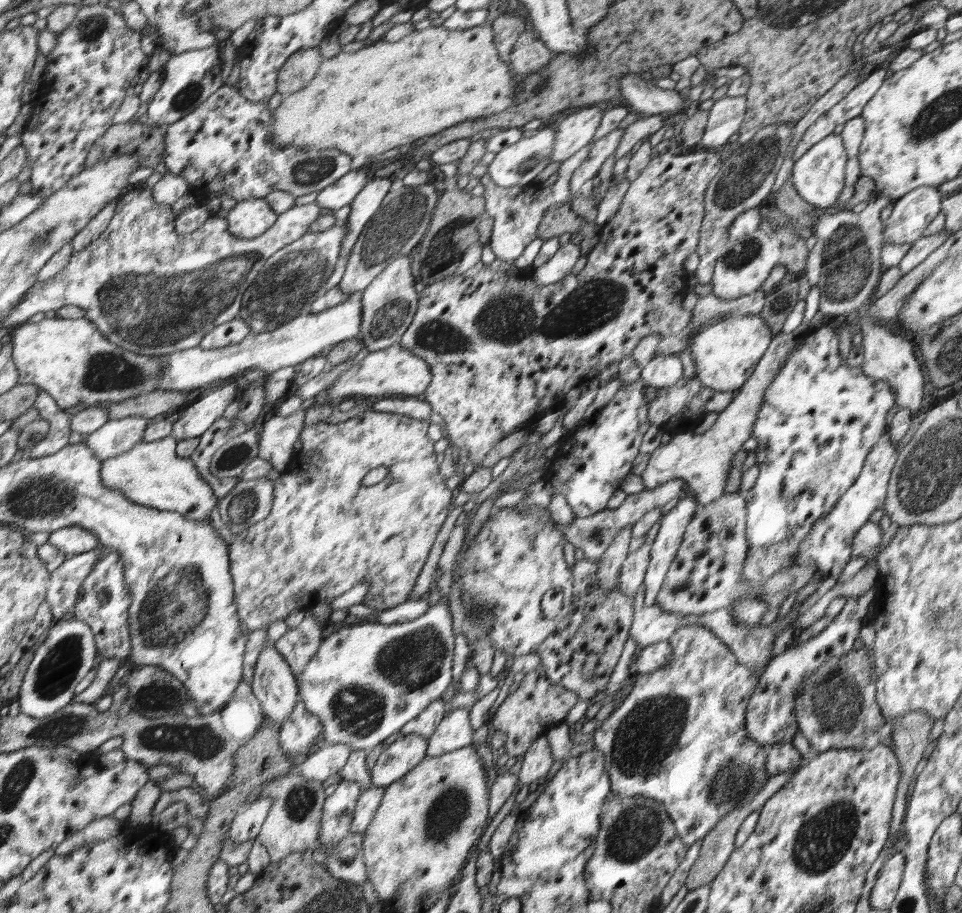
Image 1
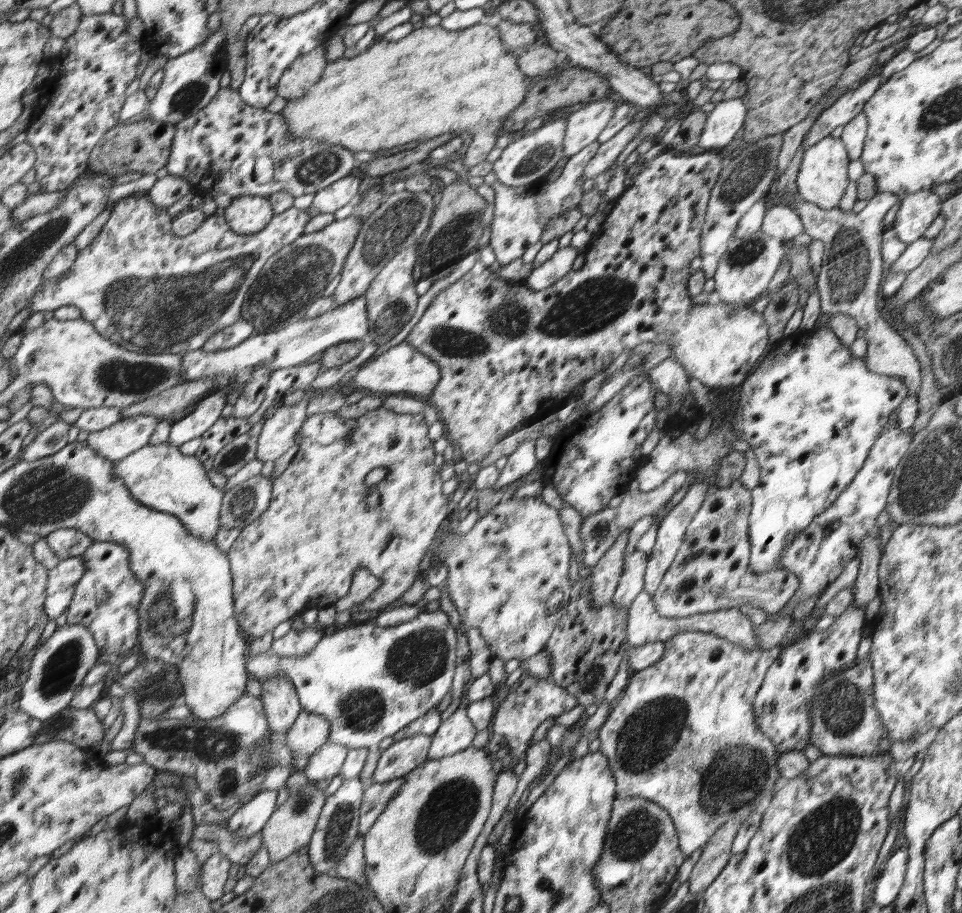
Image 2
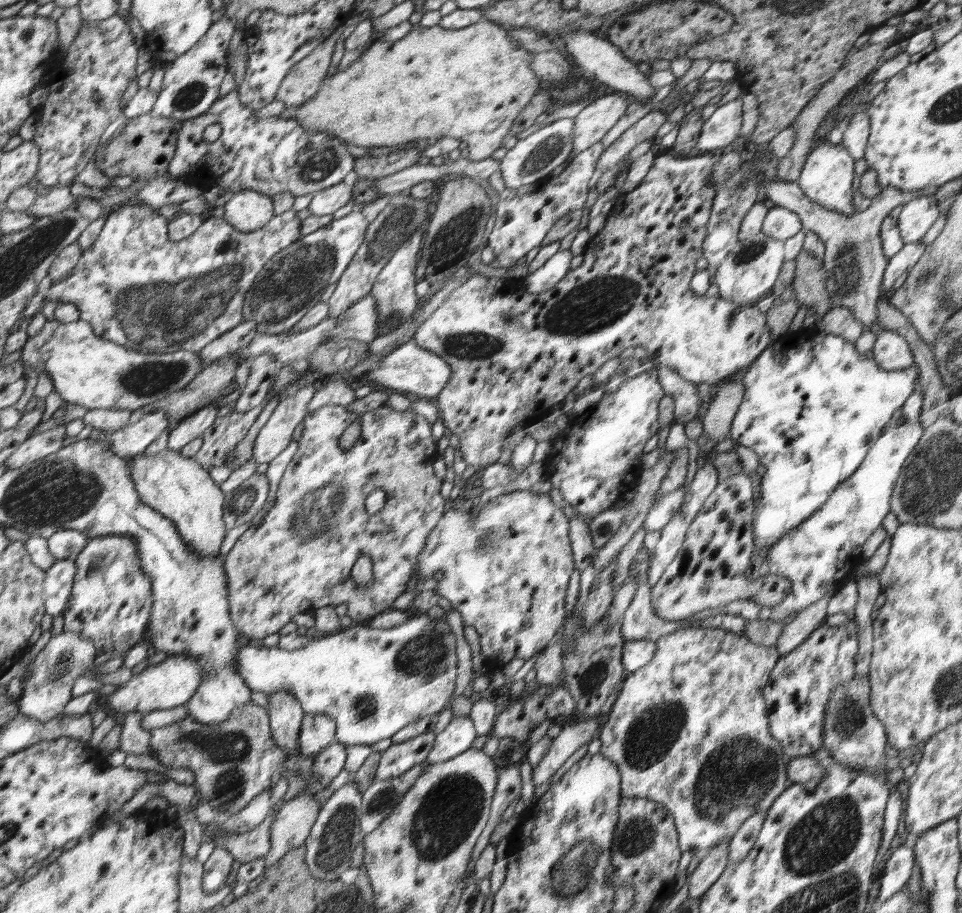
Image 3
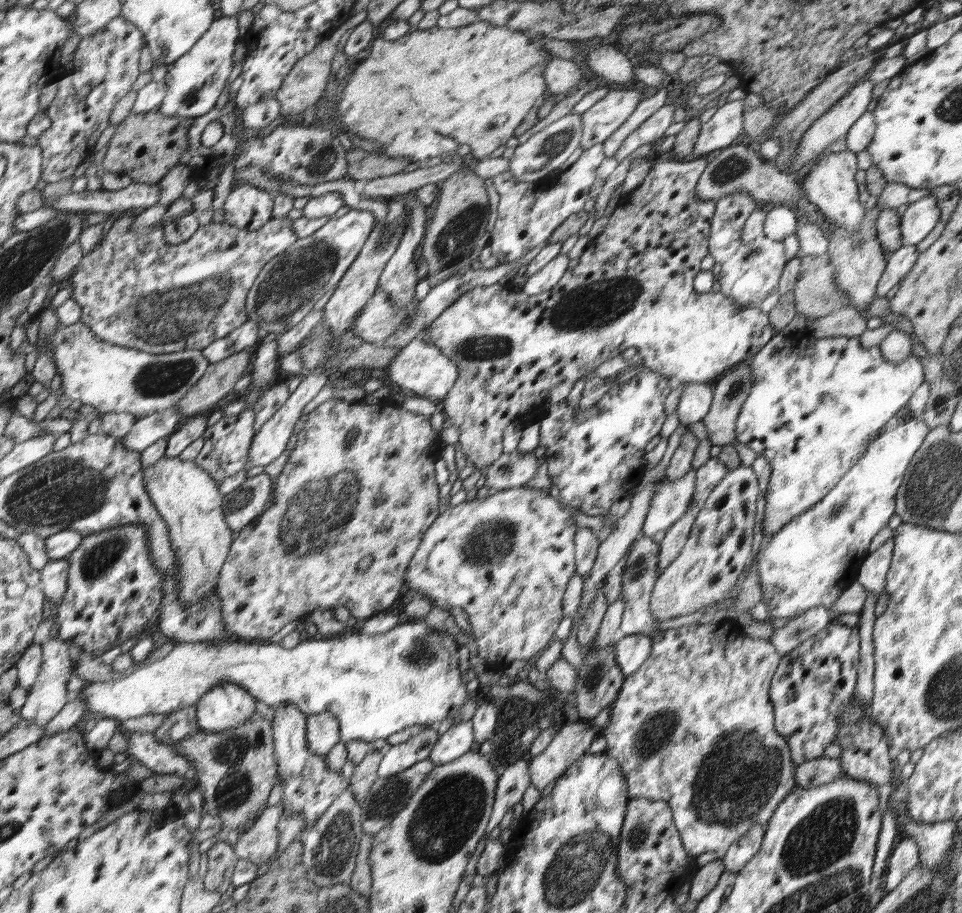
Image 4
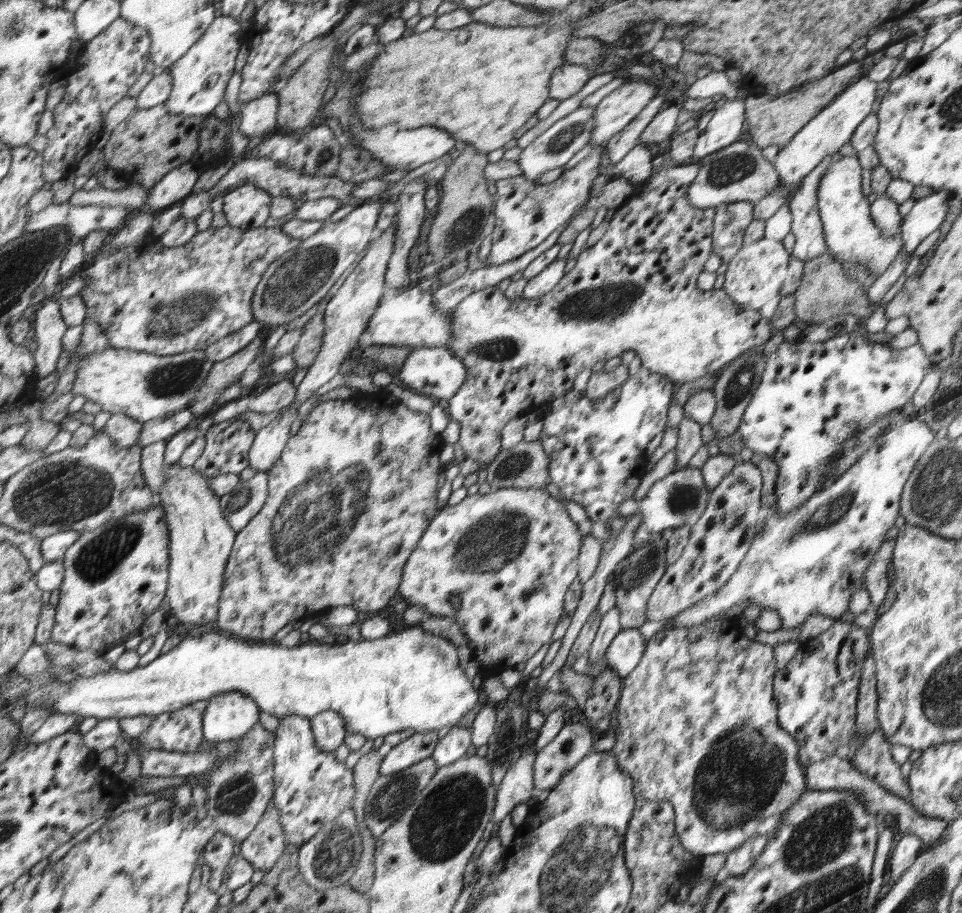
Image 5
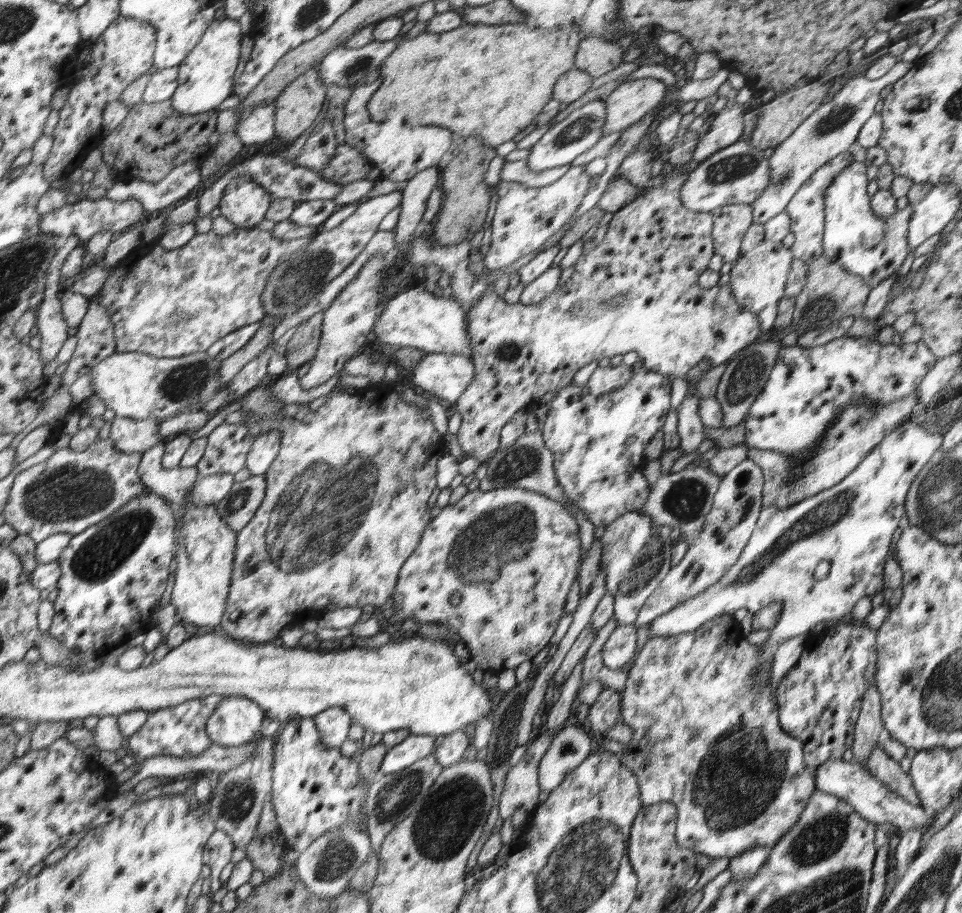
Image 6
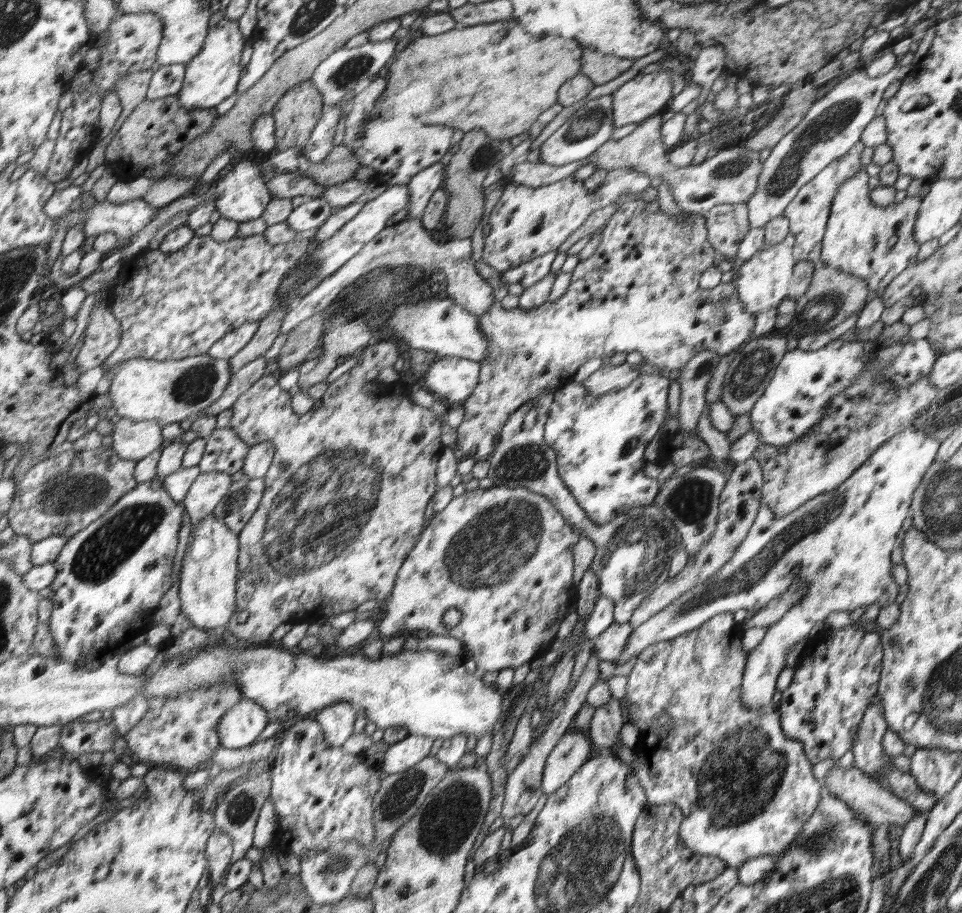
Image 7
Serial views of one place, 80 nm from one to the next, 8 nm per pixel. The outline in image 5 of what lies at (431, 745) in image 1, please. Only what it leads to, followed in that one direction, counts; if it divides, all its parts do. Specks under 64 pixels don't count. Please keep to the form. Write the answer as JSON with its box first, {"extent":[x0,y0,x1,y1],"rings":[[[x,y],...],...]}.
{"extent":[431,727,471,767],"rings":[[[454,727],[436,743],[431,757],[439,767],[443,767],[466,755],[466,750],[470,744],[471,729]]]}

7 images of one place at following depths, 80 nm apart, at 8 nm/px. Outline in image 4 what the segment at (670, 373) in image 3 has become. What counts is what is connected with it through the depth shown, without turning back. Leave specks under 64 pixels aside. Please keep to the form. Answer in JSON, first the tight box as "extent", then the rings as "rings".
{"extent":[676,383,712,426],"rings":[[[686,383],[681,395],[680,404],[676,408],[680,425],[688,426],[702,422],[704,416],[710,412],[710,406],[712,406],[712,384]]]}

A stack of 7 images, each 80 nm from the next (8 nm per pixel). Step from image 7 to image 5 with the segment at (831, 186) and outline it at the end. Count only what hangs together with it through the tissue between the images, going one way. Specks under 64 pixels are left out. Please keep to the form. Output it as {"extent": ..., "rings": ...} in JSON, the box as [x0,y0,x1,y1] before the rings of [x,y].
{"extent":[787,153,842,261],"rings":[[[834,153],[830,156],[825,156],[813,172],[805,176],[801,180],[801,184],[792,192],[787,205],[792,215],[791,232],[796,238],[793,249],[792,258],[797,258],[803,261],[812,260],[817,256],[821,256],[828,252],[828,243],[825,241],[825,234],[823,233],[823,224],[817,207],[816,191],[824,173],[828,173],[828,166],[841,160],[842,155]]]}

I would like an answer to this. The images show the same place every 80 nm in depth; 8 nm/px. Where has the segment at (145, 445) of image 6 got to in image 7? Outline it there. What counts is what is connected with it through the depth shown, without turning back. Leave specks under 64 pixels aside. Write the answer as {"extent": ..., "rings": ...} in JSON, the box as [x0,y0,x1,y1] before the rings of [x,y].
{"extent":[109,417,165,461],"rings":[[[122,417],[116,422],[109,438],[112,439],[113,449],[120,458],[139,461],[165,445],[161,429],[156,420],[134,421]]]}

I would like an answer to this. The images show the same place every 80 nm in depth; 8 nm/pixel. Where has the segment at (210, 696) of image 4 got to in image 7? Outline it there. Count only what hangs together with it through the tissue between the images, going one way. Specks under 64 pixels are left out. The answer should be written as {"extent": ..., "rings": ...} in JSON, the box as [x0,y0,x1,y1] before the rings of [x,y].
{"extent":[218,700,268,748],"rings":[[[241,700],[230,708],[218,724],[224,748],[242,748],[252,744],[268,724],[268,712],[252,700]]]}

